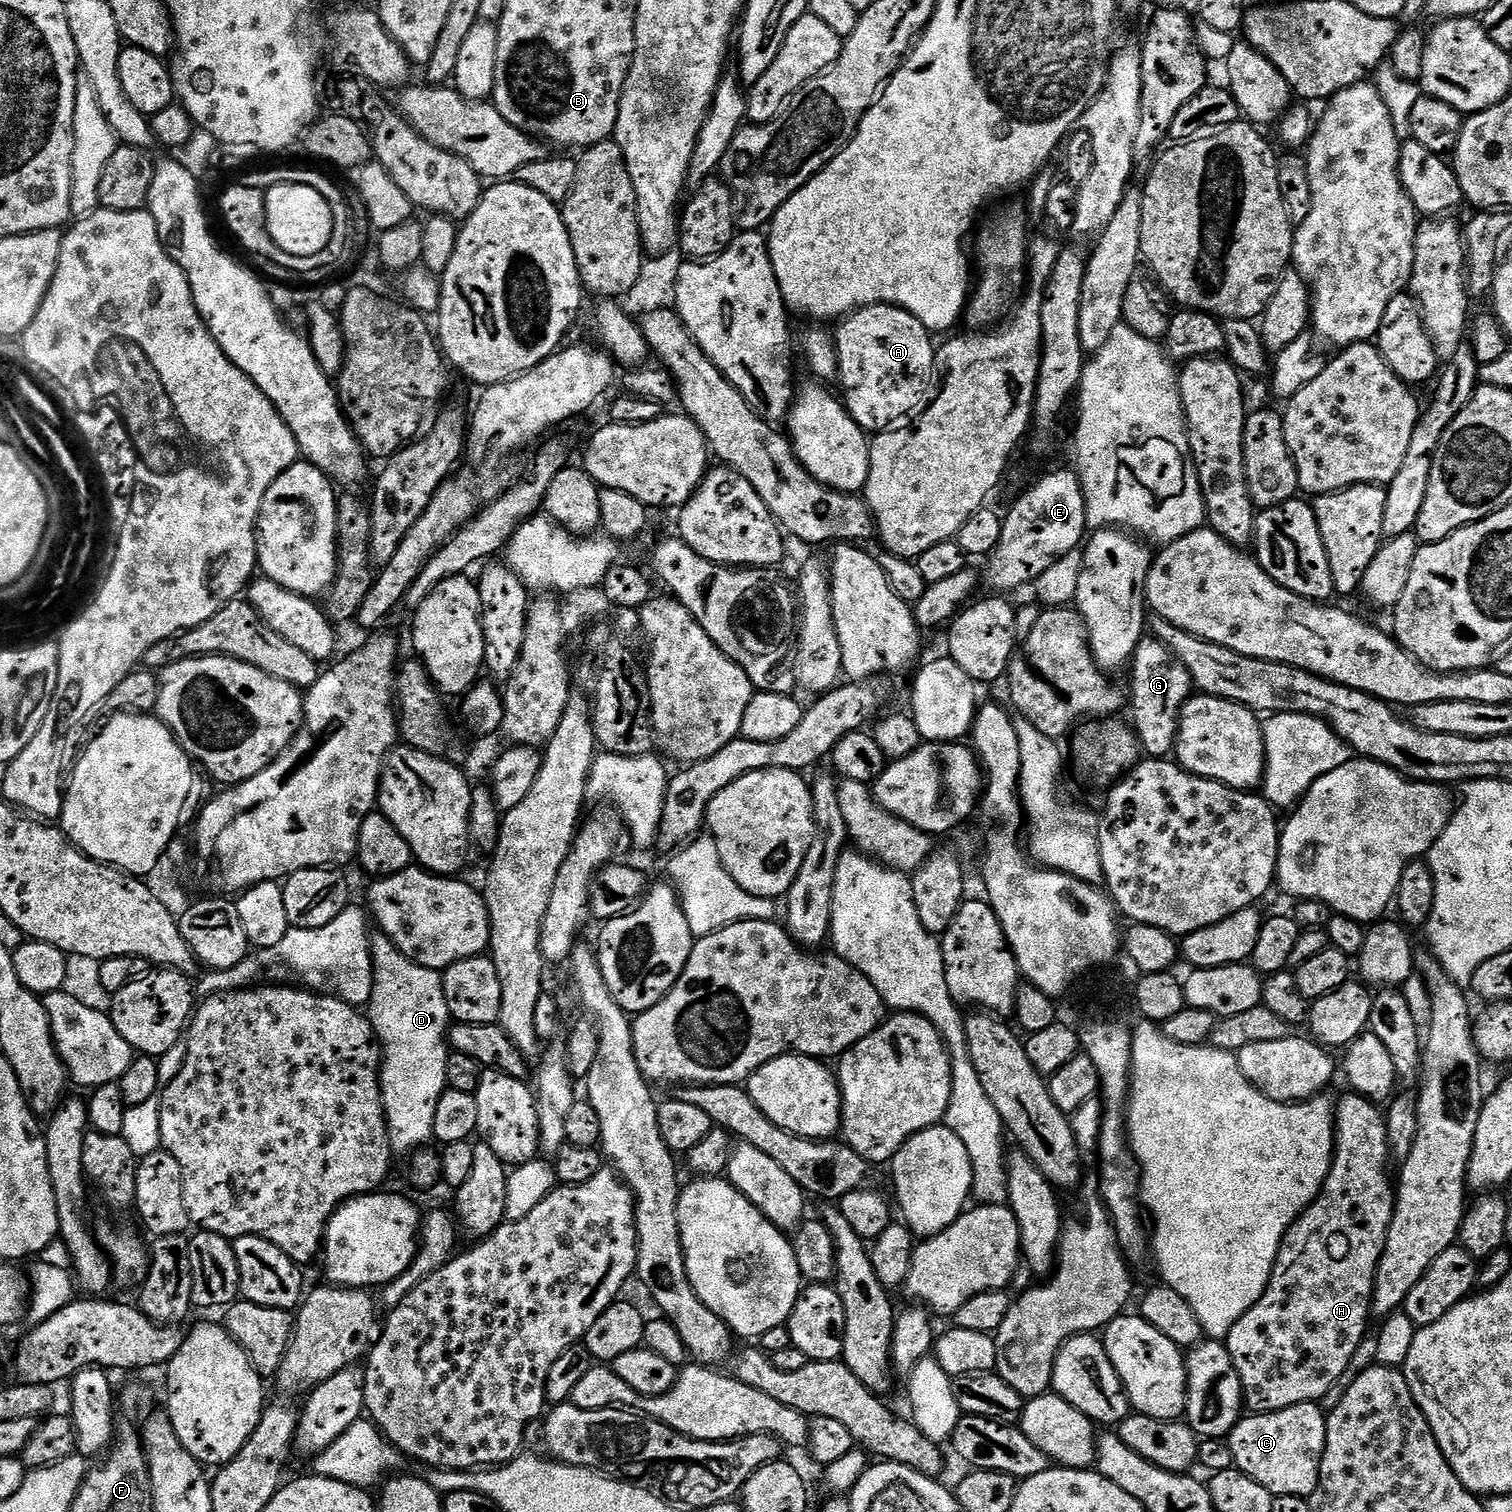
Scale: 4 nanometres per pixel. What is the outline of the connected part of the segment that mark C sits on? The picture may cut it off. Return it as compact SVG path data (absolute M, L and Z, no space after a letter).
M1319 1403L1295 1404L1277 1412L1257 1412L1245 1415L1234 1426L1232 1433L1226 1437L1232 1451L1232 1462L1242 1474L1254 1478L1254 1482L1266 1486L1273 1497L1302 1496L1310 1498L1320 1485L1320 1463L1326 1450L1326 1419L1325 1409L1320 1409Z

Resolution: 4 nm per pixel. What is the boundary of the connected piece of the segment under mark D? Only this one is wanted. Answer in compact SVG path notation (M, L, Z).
M389 936L371 937L373 964L372 999L366 1005L372 1029L380 1041L380 1093L384 1117L392 1138L393 1153L411 1153L433 1139L434 1110L448 1087L446 1062L450 1045L450 1017L444 993L444 977L437 969L423 968L404 956Z

